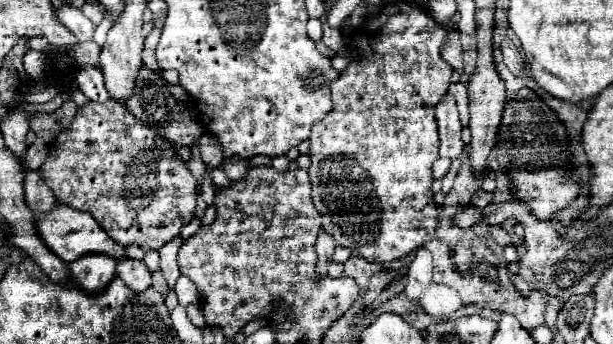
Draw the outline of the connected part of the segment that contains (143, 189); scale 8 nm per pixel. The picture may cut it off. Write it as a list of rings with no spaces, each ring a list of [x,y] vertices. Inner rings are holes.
[[[108,100],[104,104],[88,102],[86,106],[80,106],[70,126],[66,126],[66,130],[62,130],[62,134],[58,134],[50,144],[48,158],[40,166],[38,174],[50,186],[60,204],[92,214],[106,234],[124,248],[136,244],[142,250],[160,250],[194,218],[196,180],[186,162],[176,156],[172,142],[160,138],[116,100]]]

